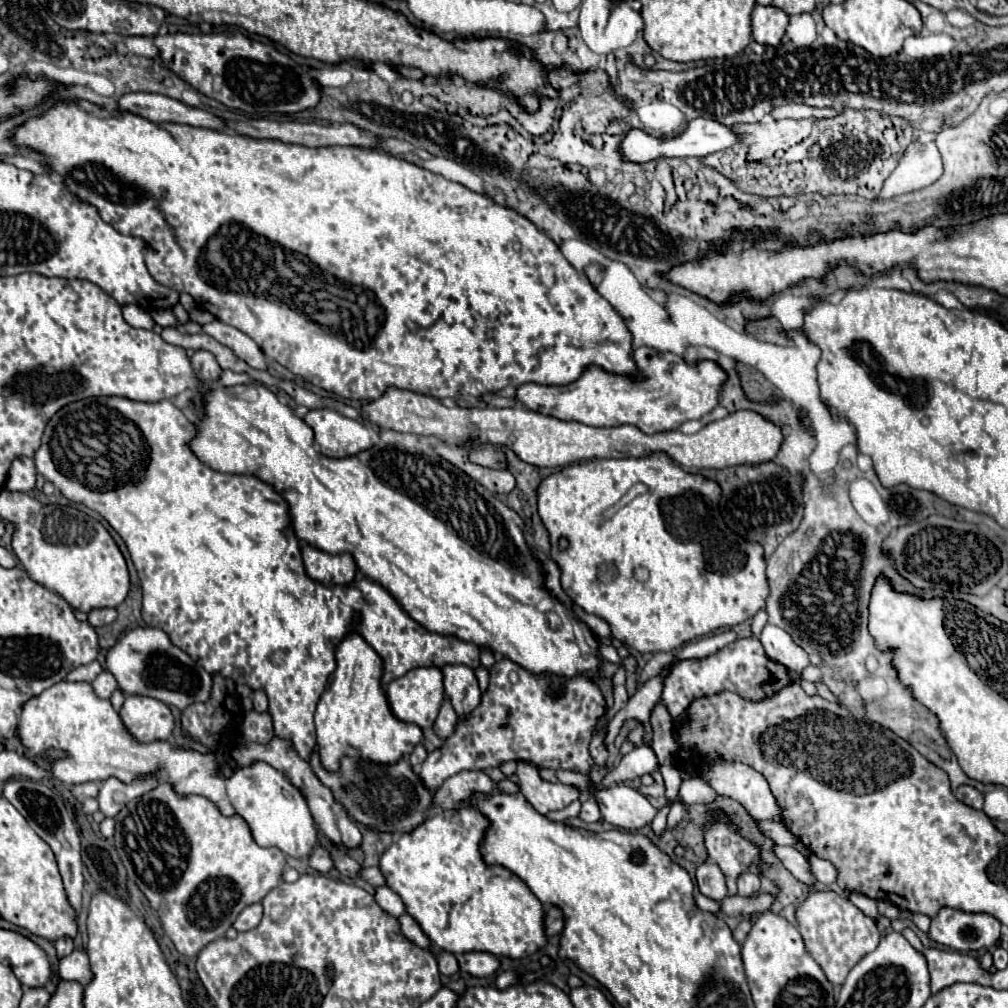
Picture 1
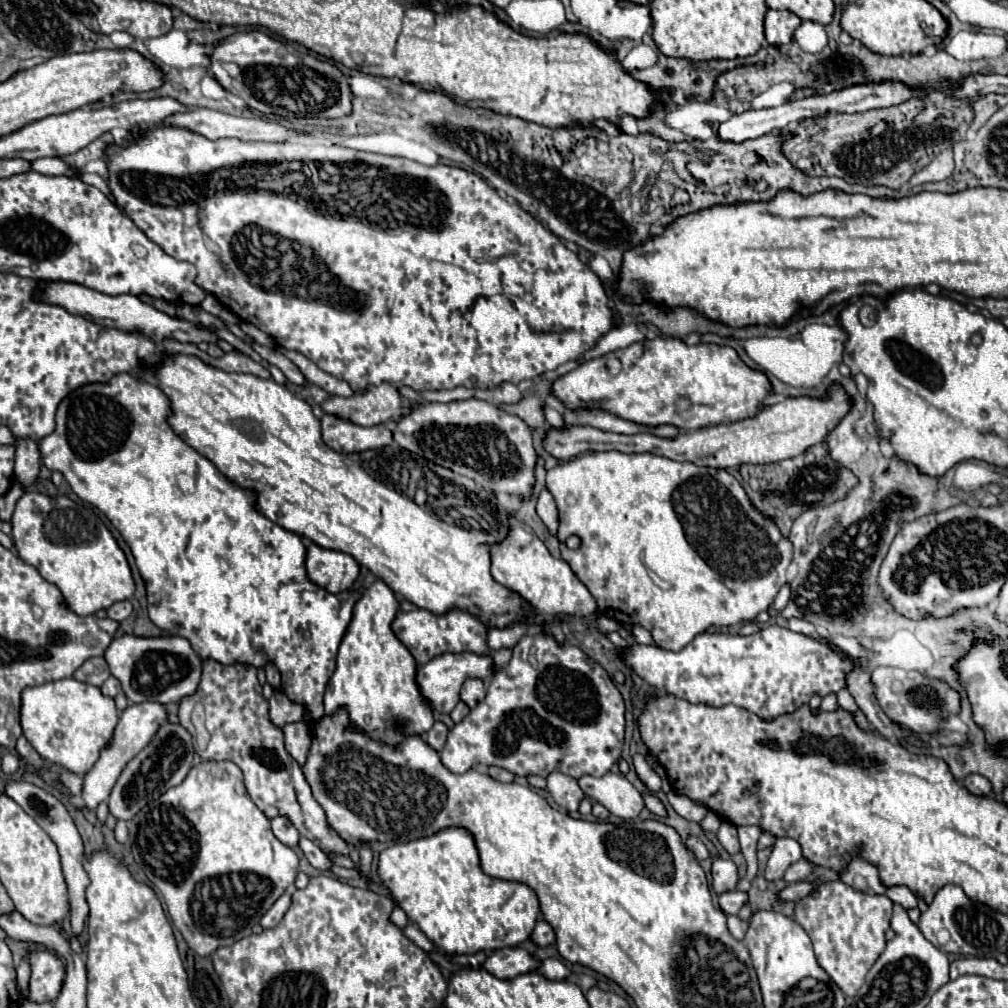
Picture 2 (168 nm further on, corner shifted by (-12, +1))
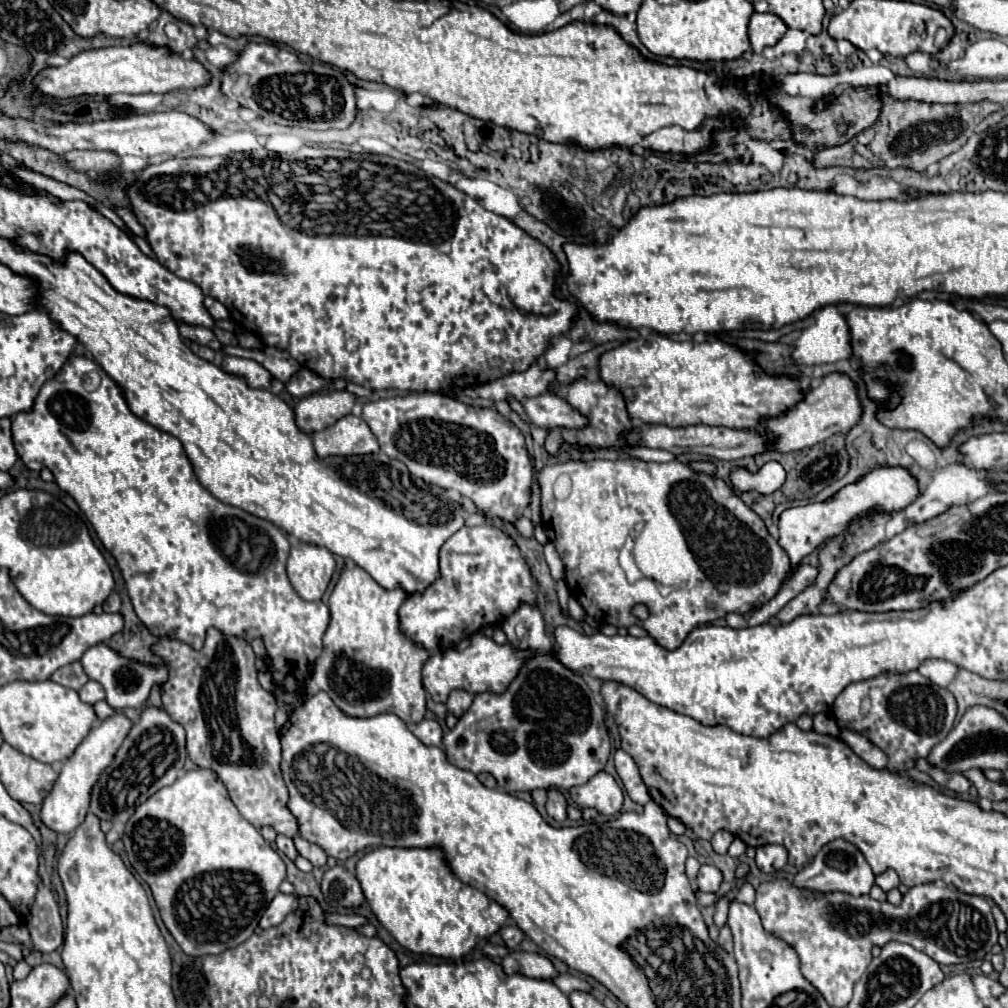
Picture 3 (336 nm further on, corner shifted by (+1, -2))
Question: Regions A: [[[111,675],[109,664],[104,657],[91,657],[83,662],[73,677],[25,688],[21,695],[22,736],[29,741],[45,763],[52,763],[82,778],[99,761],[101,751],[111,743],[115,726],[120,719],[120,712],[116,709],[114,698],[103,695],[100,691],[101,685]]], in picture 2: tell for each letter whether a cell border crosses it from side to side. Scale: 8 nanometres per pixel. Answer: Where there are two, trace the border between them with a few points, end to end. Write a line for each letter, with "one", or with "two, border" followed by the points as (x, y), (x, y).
A: two, border (72, 677), (84, 682), (88, 681), (99, 688)

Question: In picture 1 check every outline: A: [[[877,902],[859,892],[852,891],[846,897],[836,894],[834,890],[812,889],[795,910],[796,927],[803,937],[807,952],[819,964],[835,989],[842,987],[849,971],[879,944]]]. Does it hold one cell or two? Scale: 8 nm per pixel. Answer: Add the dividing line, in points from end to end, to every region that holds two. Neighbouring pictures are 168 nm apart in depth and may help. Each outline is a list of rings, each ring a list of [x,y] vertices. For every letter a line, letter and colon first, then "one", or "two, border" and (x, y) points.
A: two, border (848, 897), (863, 912), (875, 919)

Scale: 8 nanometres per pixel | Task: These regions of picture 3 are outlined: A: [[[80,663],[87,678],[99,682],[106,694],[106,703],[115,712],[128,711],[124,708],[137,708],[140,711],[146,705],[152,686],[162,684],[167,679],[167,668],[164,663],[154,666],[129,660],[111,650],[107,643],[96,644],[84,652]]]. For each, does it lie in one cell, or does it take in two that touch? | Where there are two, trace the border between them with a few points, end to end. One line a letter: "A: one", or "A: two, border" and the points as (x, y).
A: one

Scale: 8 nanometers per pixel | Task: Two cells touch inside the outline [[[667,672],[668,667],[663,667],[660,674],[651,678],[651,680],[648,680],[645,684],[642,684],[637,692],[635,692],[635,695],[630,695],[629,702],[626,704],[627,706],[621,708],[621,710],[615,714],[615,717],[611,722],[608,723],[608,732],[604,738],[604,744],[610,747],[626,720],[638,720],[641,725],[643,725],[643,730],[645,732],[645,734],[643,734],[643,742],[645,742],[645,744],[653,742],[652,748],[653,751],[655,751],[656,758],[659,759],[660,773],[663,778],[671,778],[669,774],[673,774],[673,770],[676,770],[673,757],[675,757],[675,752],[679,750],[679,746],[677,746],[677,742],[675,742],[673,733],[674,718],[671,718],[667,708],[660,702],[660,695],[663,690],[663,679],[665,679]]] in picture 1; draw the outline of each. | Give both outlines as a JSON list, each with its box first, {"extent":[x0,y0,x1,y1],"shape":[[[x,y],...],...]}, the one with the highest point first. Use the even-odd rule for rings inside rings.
[{"extent":[604,667,668,746],"shape":[[[663,667],[660,674],[656,675],[651,680],[642,684],[635,692],[631,694],[627,706],[621,708],[615,717],[608,723],[608,732],[604,738],[604,744],[609,746],[614,742],[618,736],[621,727],[626,720],[638,720],[643,725],[643,742],[649,744],[653,741],[653,727],[651,722],[651,713],[655,705],[660,701],[660,695],[663,690],[663,679],[668,672],[668,667]]]},{"extent":[650,701,679,778],"shape":[[[659,701],[655,705],[650,719],[654,732],[652,748],[656,758],[659,759],[660,773],[663,778],[671,778],[669,774],[673,774],[673,770],[676,770],[673,757],[675,757],[675,752],[679,750],[673,733],[674,718],[671,718],[667,708]]]}]

